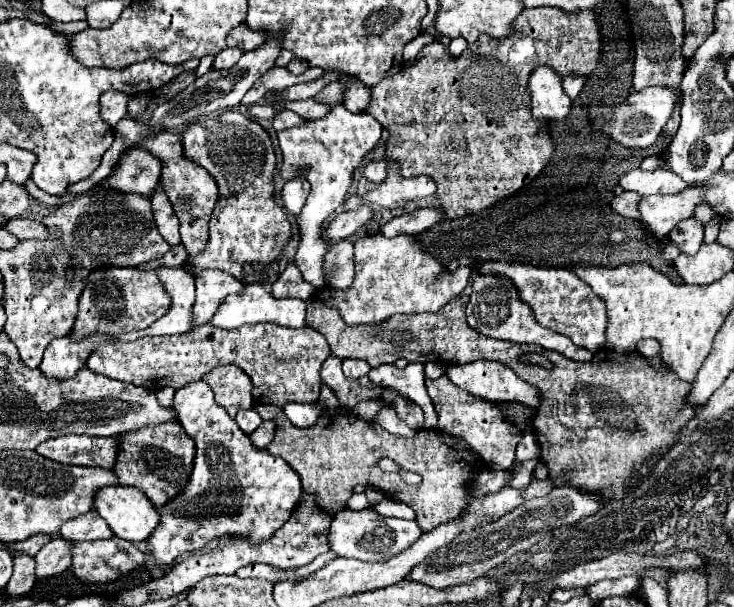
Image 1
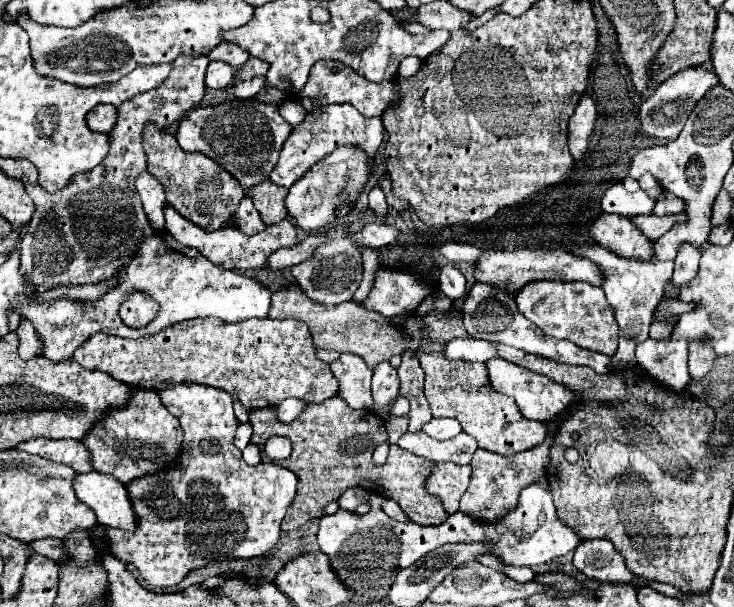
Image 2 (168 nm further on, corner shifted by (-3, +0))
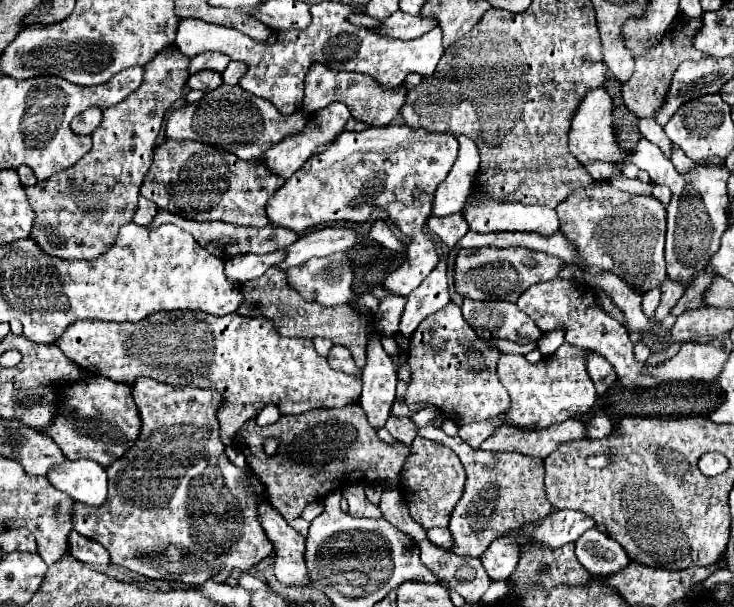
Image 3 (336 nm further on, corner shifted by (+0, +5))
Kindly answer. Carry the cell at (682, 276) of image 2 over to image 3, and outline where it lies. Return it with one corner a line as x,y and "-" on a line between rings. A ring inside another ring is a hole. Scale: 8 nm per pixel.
665,278
661,284
661,304
655,312
655,318
665,318
669,314
669,310
677,304
677,300
683,296
685,288
683,282
673,280
673,278

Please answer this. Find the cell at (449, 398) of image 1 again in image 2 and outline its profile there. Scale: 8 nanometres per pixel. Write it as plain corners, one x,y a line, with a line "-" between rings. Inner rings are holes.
422,343
422,347
418,347
416,351
418,361
426,373
424,395
434,417
458,419
462,429
478,441
480,449
498,455
514,455
520,451
528,451
530,447
536,447
546,439
548,429
544,423
526,421
524,415
518,411
514,399
498,395
498,391
490,387
484,363
448,359
444,357
444,349
446,343

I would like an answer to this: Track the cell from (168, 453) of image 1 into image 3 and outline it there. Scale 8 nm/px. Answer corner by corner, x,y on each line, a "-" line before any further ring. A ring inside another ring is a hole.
89,376
83,382
67,386
63,390
65,400
61,402
55,422
45,430
69,460
95,460
103,468
109,468
115,460
123,458
127,450
137,442
141,434
141,414
133,400
133,386
111,382
109,378

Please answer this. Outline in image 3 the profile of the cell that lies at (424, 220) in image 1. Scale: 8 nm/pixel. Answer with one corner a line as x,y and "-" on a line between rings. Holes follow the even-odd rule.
327,226
317,232
303,234
297,242
287,246
287,258
281,264
281,270
307,262
313,256
329,256
335,252
351,250
359,242
359,236
351,228

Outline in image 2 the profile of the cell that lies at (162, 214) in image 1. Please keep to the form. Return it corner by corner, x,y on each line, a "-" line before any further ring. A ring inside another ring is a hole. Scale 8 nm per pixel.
166,205
166,231
170,235
174,235
174,239
186,247
196,247
202,255
206,255
212,263
220,263
226,269
232,271
258,271
258,267
262,267
268,259
270,253
274,253
278,247
292,247
298,243
298,231
296,227
290,223
290,219
284,219
276,225
266,227
264,231
260,231
258,235
242,235
242,231
238,231
238,227
234,225
226,225
220,227
218,231
204,231
202,227
190,223
188,219
182,219
182,215
178,215
178,211
174,211
170,205

